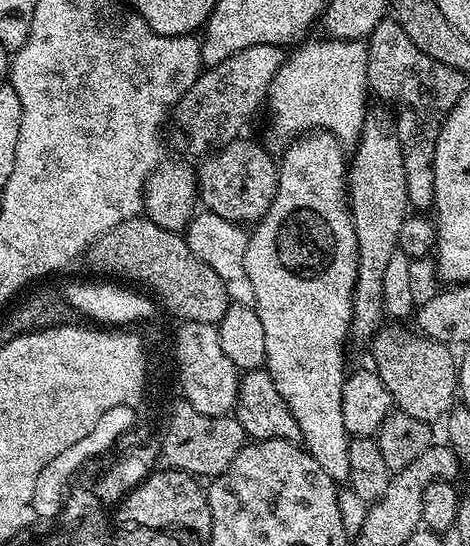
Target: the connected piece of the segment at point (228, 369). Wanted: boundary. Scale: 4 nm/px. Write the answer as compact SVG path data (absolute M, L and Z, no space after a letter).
M181 322L179 337L180 364L183 364L187 403L198 413L226 415L235 408L239 387L239 368L223 352L219 330L210 323Z

